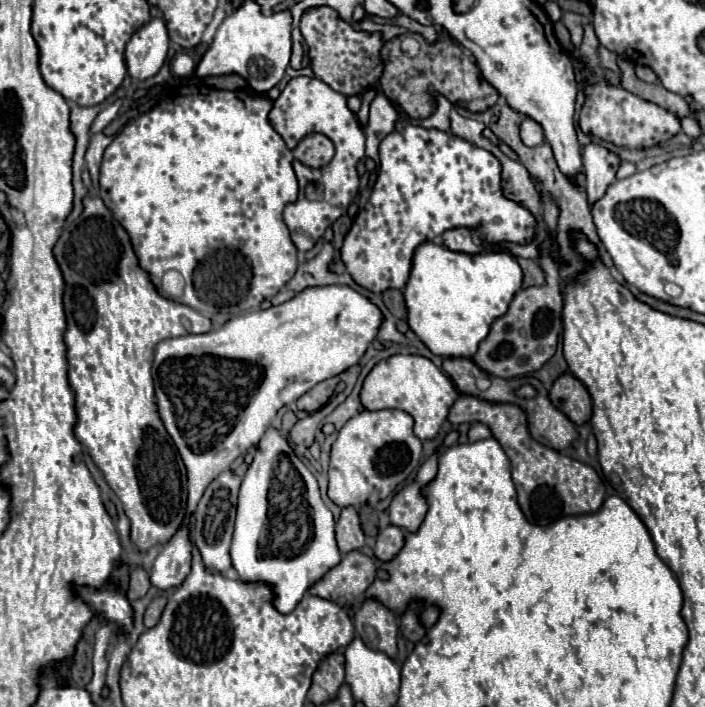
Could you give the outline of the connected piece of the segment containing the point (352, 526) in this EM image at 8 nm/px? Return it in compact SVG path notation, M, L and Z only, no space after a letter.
M348 506L342 508L340 520L336 524L336 540L338 540L338 548L342 554L348 554L352 550L360 550L364 546L364 532L360 526L360 516L358 512Z

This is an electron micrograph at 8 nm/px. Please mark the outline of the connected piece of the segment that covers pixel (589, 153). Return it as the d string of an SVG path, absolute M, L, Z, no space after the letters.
M588 144L582 150L584 172L586 172L586 192L588 192L588 206L594 206L606 192L606 188L614 182L616 168L620 164L618 156L608 152L602 146Z

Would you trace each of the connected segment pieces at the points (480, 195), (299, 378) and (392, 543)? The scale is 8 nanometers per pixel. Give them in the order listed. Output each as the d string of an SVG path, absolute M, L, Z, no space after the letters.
M406 124L402 132L390 132L380 142L380 172L374 190L362 212L354 218L350 232L344 238L342 262L356 284L380 294L386 288L404 288L412 270L412 258L422 242L432 242L450 228L480 228L486 242L530 244L536 236L536 216L520 202L508 200L502 190L500 160L472 142L442 130L426 130Z
M324 286L306 288L292 300L280 306L270 306L268 310L244 312L208 334L188 334L162 340L156 346L152 376L160 416L188 468L188 514L194 512L206 486L220 472L228 470L240 454L260 442L264 430L284 404L298 400L318 382L358 364L376 338L382 322L384 314L380 308L354 288Z
M388 526L378 534L374 554L380 562L390 562L402 550L402 546L404 546L404 530L396 526Z

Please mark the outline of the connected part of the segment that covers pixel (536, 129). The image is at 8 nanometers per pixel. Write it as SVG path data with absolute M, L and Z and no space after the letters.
M524 118L522 126L520 126L520 134L522 134L522 142L526 146L538 146L538 144L542 144L542 128L534 120Z

